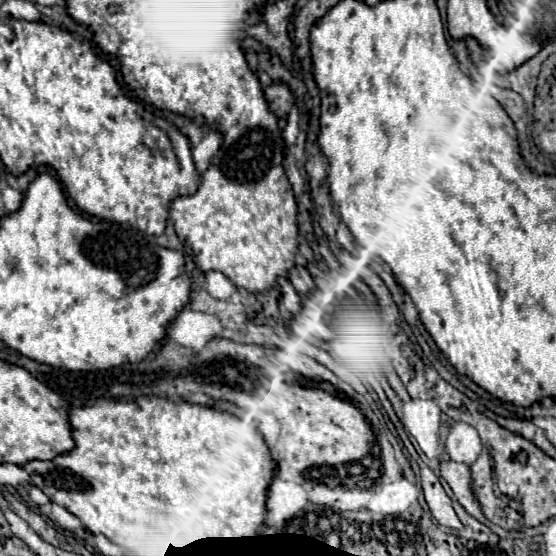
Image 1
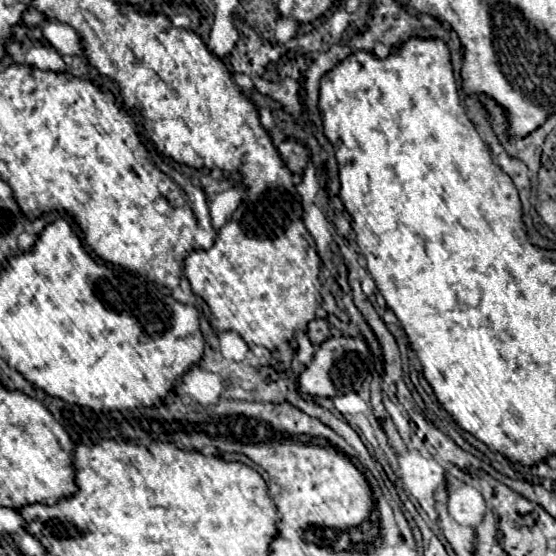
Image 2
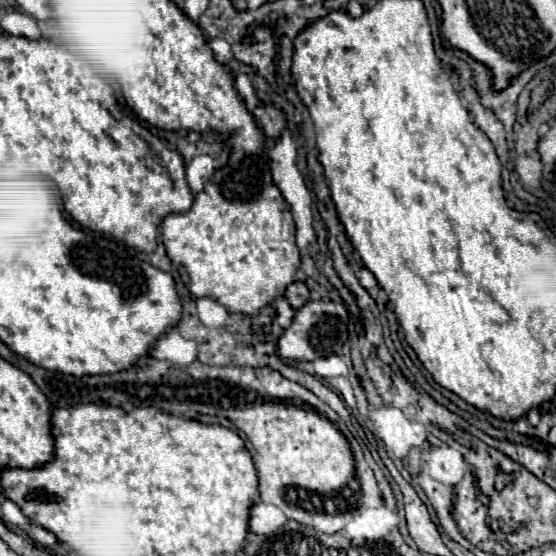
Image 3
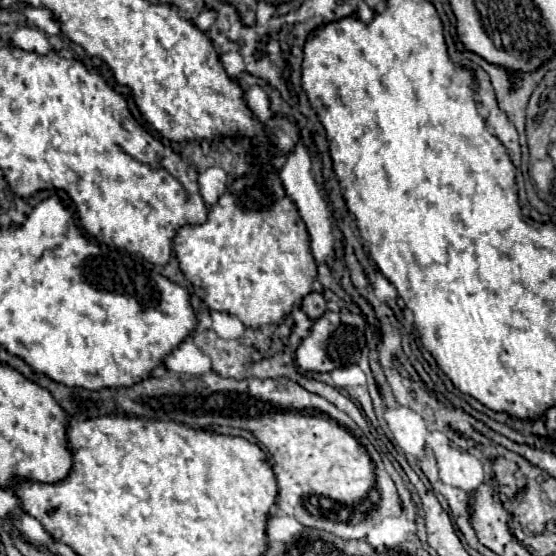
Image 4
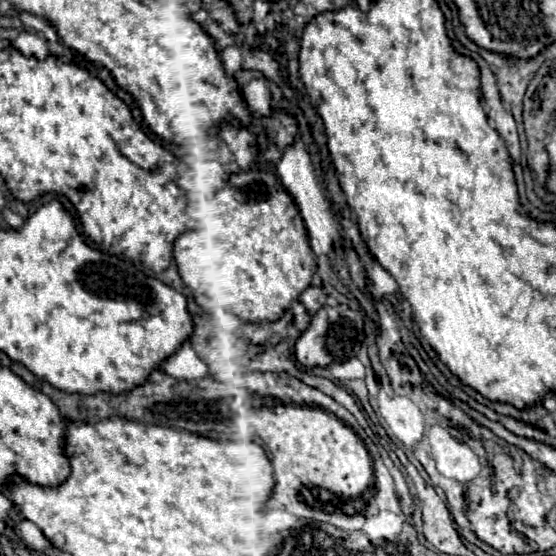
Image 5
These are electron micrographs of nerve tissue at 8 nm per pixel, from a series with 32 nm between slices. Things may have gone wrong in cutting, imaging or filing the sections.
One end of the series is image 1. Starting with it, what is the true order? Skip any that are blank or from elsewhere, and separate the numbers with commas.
1, 2, 3, 4, 5

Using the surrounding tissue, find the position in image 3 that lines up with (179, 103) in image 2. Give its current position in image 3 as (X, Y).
(155, 69)

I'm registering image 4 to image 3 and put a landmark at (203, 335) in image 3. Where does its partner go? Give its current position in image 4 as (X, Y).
(221, 347)

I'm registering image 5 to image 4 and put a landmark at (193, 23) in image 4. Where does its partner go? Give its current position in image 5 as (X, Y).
(191, 17)

